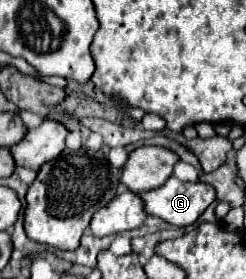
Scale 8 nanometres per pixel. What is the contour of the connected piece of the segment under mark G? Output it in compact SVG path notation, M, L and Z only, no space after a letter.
M170 177L162 187L142 195L146 215L164 219L174 227L192 225L204 209L216 199L214 189L206 183L182 183Z

